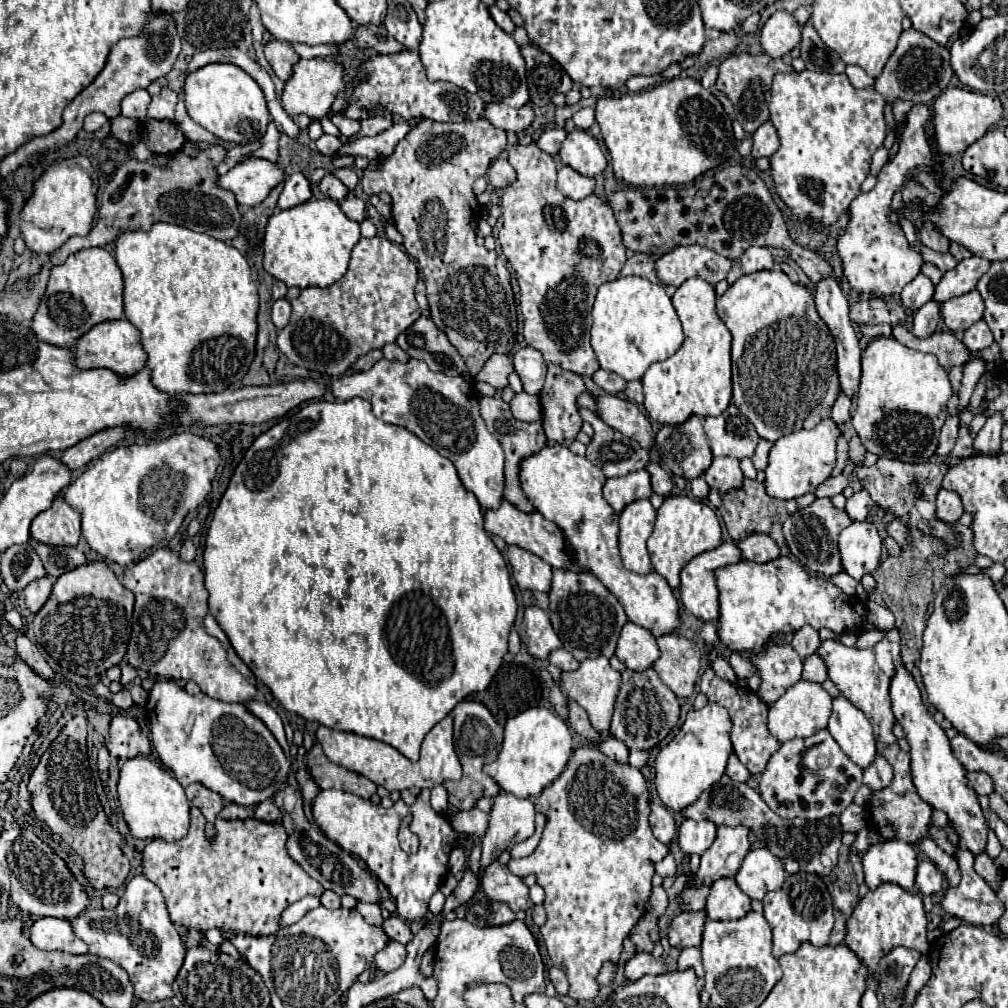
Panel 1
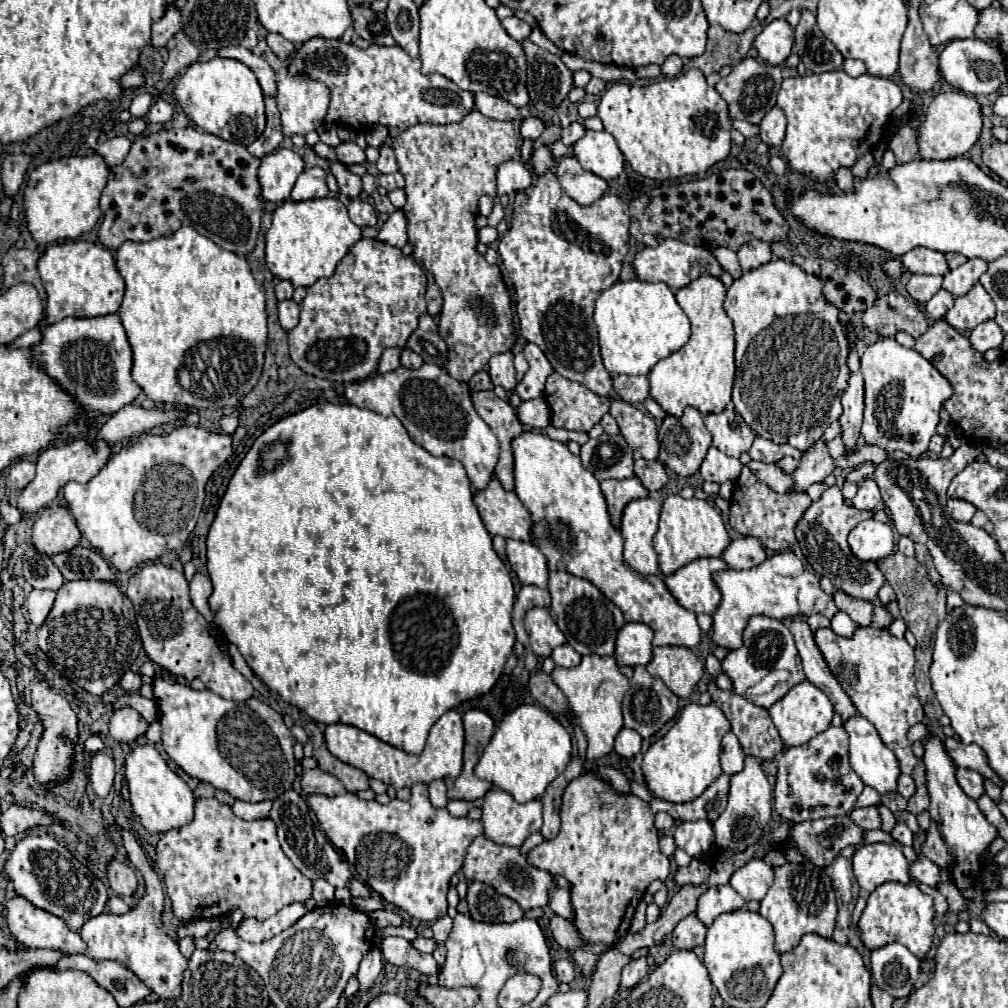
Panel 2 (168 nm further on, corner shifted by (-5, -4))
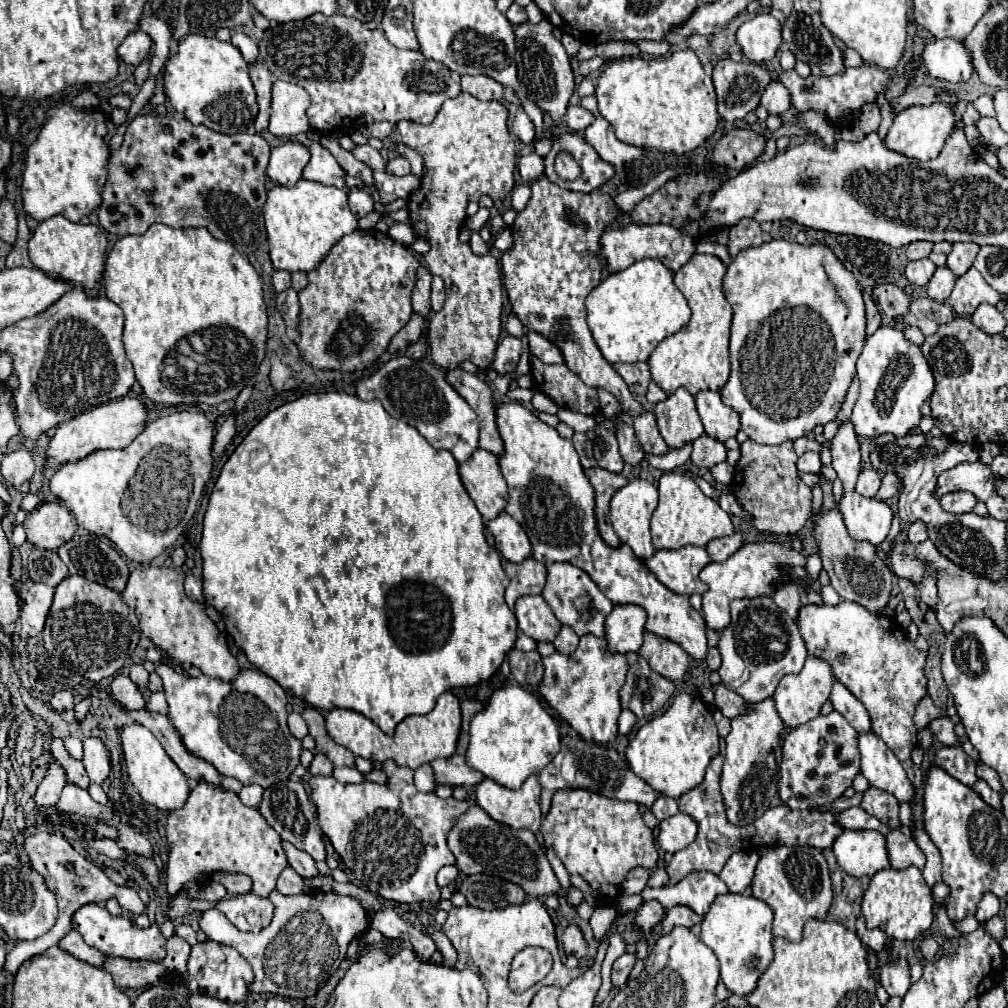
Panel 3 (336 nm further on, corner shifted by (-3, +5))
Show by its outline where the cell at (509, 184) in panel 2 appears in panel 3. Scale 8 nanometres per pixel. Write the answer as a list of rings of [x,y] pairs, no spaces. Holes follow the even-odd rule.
[[[527,154],[517,160],[517,172],[525,182],[533,182],[543,174],[543,158],[537,154]]]

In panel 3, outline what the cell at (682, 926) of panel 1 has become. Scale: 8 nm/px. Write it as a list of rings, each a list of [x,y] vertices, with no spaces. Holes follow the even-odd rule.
[[[675,906],[667,912],[665,920],[663,920],[663,930],[671,932],[677,926],[685,926],[685,928],[693,928],[695,924],[701,922],[701,916],[697,916],[693,910],[689,910],[687,906]]]

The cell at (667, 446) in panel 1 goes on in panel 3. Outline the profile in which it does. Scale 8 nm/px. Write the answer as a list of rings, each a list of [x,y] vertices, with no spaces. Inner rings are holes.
[[[679,388],[667,400],[655,404],[653,414],[657,418],[657,428],[671,450],[695,442],[705,434],[695,398],[685,388]]]

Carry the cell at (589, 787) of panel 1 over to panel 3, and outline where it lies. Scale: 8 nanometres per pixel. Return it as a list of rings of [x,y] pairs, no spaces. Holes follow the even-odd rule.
[[[565,788],[553,794],[551,810],[541,824],[541,834],[553,846],[569,874],[579,874],[597,894],[601,906],[615,906],[623,882],[633,868],[655,870],[661,862],[655,834],[645,826],[639,804],[605,798],[585,788]]]

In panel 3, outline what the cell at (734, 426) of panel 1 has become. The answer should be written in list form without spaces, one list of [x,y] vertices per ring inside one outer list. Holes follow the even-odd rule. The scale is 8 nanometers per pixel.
[[[709,390],[701,392],[695,396],[695,402],[707,436],[719,442],[725,442],[737,436],[741,428],[739,414],[721,402],[719,392],[709,392]]]

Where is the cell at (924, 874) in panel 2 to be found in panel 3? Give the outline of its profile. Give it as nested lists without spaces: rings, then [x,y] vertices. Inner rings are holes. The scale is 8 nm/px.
[[[891,828],[887,834],[887,850],[889,850],[889,860],[893,868],[903,870],[909,866],[917,866],[917,868],[925,866],[925,854],[917,846],[917,842],[905,836],[897,828]]]

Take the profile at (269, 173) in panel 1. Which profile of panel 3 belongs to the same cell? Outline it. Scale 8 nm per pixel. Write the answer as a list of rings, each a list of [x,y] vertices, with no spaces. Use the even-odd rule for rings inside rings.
[[[285,142],[271,150],[267,176],[279,186],[295,186],[311,154],[299,142]]]

